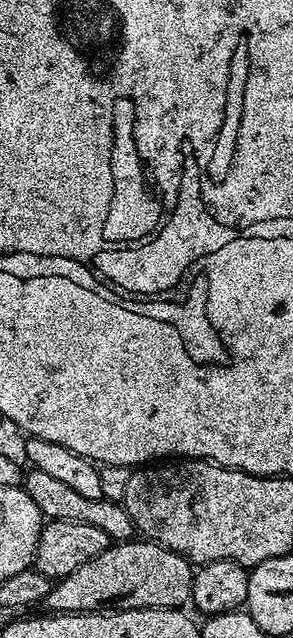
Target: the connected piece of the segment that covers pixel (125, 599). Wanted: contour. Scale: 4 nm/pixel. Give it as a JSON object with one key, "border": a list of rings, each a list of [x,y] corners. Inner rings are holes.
{"border":[[[132,538],[112,543],[101,554],[89,558],[73,574],[52,583],[42,607],[51,614],[105,612],[125,608],[178,608],[191,599],[195,577],[186,556],[163,548],[150,538]]]}

